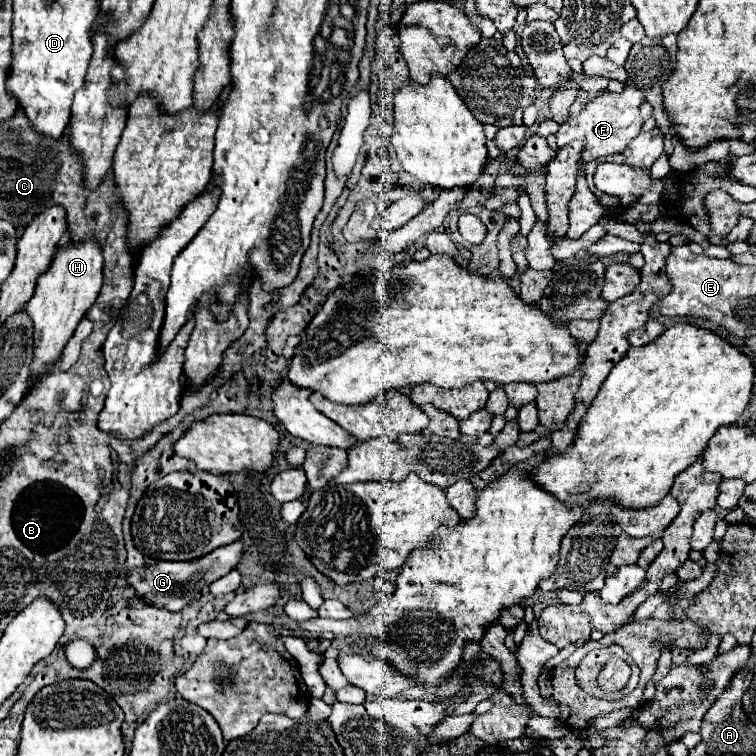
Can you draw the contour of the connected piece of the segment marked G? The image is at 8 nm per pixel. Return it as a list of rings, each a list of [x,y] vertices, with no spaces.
[[[232,542],[232,544],[226,544],[222,548],[208,552],[208,556],[200,556],[200,560],[190,560],[190,562],[156,562],[156,560],[150,560],[146,564],[146,568],[138,568],[138,570],[128,572],[126,582],[134,588],[136,596],[140,600],[144,600],[146,604],[152,604],[160,610],[178,612],[184,606],[188,606],[192,600],[200,598],[202,590],[208,588],[214,580],[222,578],[232,568],[236,568],[240,558],[242,558],[242,542]]]

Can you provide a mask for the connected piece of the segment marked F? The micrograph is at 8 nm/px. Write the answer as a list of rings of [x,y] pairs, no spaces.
[[[624,86],[624,90],[620,94],[602,92],[602,94],[594,96],[592,100],[588,100],[584,104],[584,108],[578,116],[570,118],[568,122],[564,122],[560,126],[560,130],[556,132],[558,144],[562,146],[564,140],[582,140],[584,142],[582,162],[584,164],[588,164],[600,156],[606,156],[606,154],[624,152],[624,148],[628,148],[628,144],[641,132],[642,116],[638,110],[640,102],[644,102],[644,94],[634,86]]]

